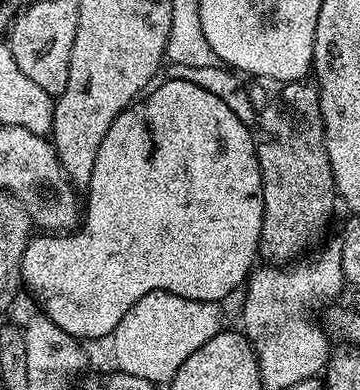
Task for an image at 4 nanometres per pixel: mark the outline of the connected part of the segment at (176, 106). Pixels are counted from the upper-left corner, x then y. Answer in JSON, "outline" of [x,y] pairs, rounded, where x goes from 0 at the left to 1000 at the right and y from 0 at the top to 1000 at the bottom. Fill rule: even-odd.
{"outline":[[[464,200],[453,210],[442,210],[358,274],[347,274],[311,310],[300,341],[289,341],[289,362],[278,362],[278,392],[267,392],[267,423],[256,423],[250,474],[233,500],[233,559],[214,590],[203,597],[142,603],[106,597],[72,621],[61,662],[61,721],[69,744],[78,741],[94,754],[97,772],[117,785],[108,790],[122,792],[122,805],[136,818],[156,823],[156,833],[167,833],[178,854],[219,874],[283,869],[292,859],[294,867],[314,862],[322,833],[333,833],[333,813],[344,813],[344,803],[356,803],[356,792],[378,782],[389,762],[425,746],[464,746],[569,777],[619,772],[617,767],[633,764],[658,736],[664,744],[681,728],[708,682],[706,664],[719,662],[717,621],[733,567],[733,485],[722,454],[711,356],[697,328],[667,310],[597,238],[583,238],[531,208]]]}

